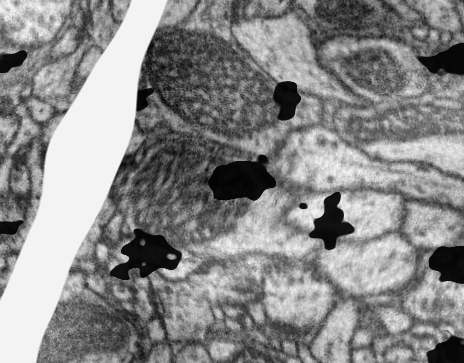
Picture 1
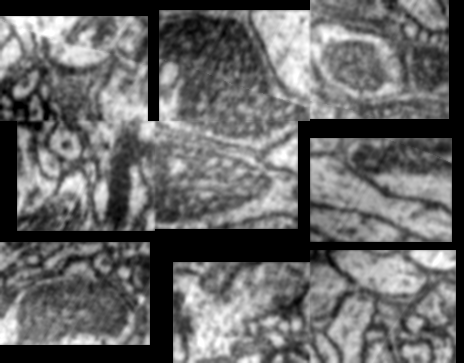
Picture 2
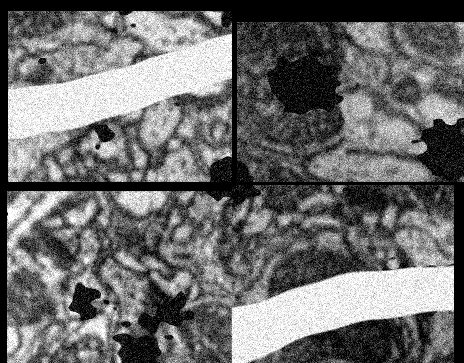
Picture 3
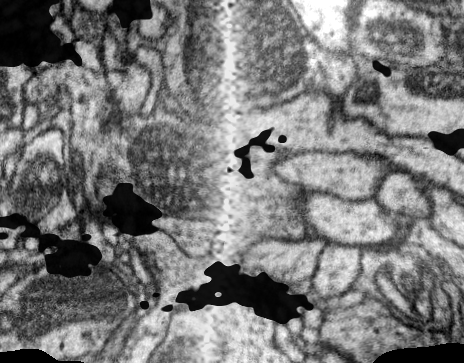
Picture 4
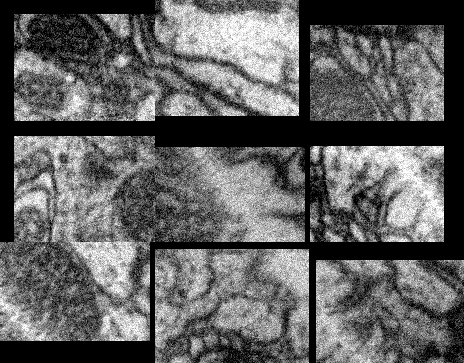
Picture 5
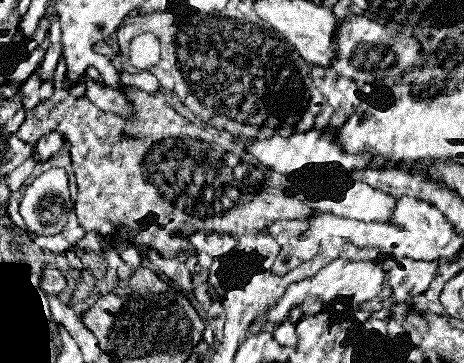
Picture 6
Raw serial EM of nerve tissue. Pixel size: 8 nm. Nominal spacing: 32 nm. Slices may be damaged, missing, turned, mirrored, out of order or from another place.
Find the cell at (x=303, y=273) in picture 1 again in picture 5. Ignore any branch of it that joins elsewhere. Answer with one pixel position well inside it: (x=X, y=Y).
(x=257, y=322)

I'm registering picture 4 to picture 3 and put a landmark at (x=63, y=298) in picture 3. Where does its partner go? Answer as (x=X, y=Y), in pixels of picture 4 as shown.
(x=20, y=103)

